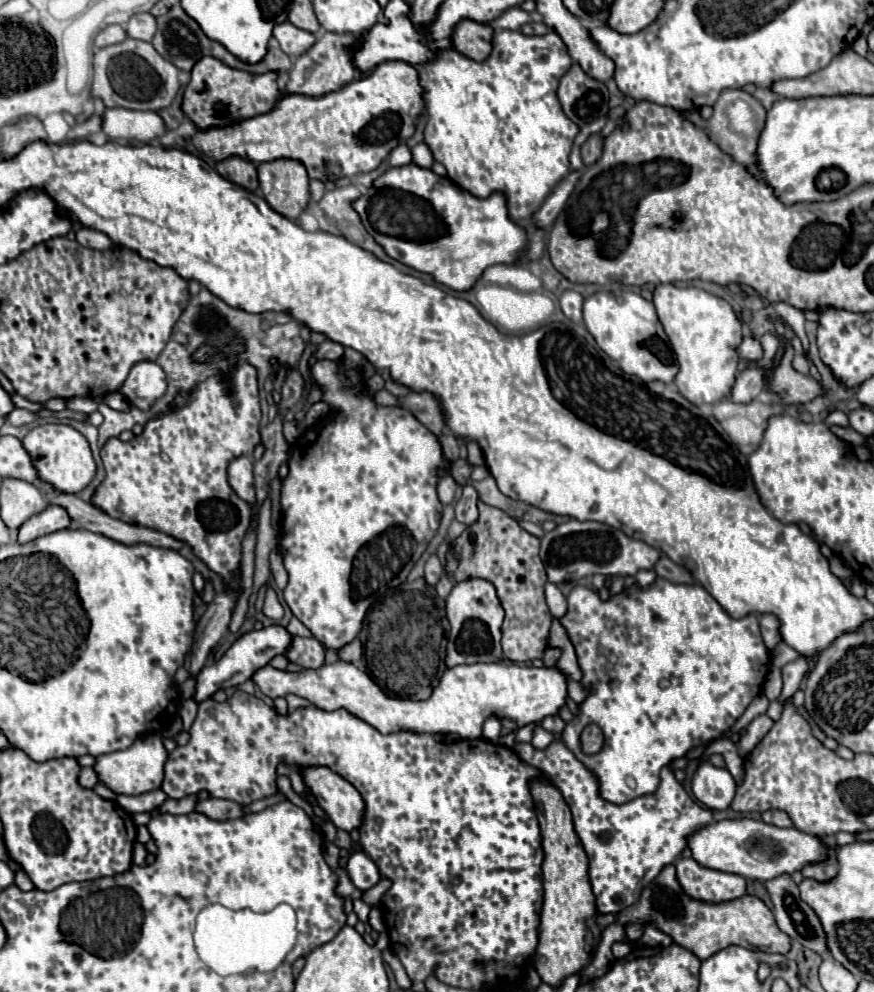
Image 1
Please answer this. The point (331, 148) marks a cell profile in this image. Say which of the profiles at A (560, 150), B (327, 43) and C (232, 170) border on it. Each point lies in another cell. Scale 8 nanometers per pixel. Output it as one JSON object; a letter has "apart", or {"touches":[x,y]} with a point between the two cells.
{"A":{"touches":[423,88]},"B":{"touches":[321,95]},"C":{"touches":[236,155]}}

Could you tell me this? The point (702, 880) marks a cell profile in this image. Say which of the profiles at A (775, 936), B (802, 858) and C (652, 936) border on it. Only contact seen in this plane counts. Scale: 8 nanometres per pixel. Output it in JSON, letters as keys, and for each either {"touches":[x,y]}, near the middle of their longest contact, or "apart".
{"A":{"touches":[701,899]},"B":{"touches":[717,869]},"C":"apart"}

